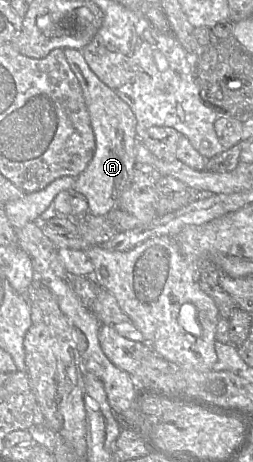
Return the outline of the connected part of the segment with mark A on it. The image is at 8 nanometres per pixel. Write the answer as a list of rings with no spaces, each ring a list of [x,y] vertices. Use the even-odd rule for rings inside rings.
[[[65,48],[63,51],[82,88],[95,136],[94,155],[86,169],[75,178],[73,189],[86,197],[90,214],[106,215],[118,206],[121,194],[133,180],[133,167],[136,163],[136,118],[130,107],[90,69],[80,50]]]

